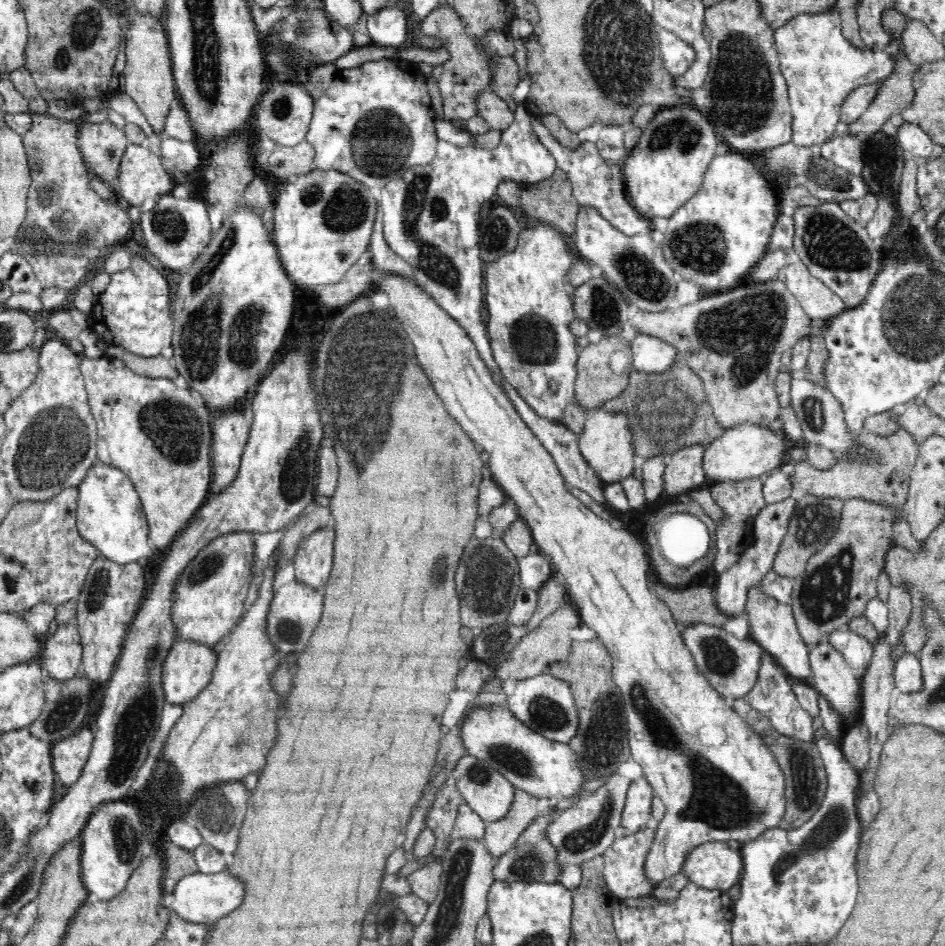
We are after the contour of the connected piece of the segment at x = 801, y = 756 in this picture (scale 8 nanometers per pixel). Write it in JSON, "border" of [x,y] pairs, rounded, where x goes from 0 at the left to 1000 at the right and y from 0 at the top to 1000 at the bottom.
{"border":[[[801,762],[796,768],[806,778],[831,820],[832,856],[823,873],[834,877],[853,871],[859,865],[859,860],[868,854],[875,834],[875,818],[863,783],[849,785],[847,782],[830,778],[815,765],[811,765],[811,762],[806,766]]]}

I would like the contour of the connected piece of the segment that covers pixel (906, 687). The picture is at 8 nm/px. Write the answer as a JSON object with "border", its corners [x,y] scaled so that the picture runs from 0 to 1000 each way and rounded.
{"border":[[[957,690],[947,698],[947,725],[949,733],[974,732],[978,727],[972,692]]]}

